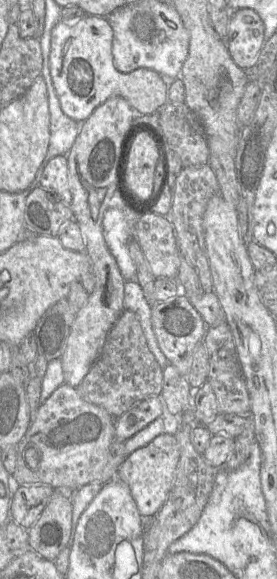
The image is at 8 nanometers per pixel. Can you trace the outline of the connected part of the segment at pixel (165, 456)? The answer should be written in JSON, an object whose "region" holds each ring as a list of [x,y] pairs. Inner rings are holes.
{"region":[[[163,433],[148,445],[128,455],[118,469],[116,478],[129,486],[137,509],[143,518],[153,518],[166,501],[177,474],[180,449],[173,434]]]}

